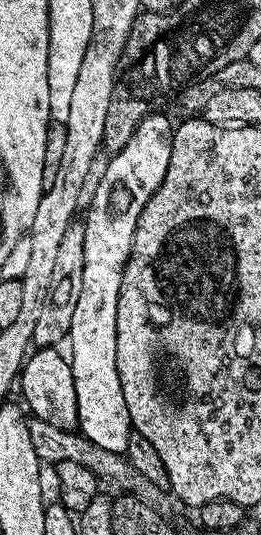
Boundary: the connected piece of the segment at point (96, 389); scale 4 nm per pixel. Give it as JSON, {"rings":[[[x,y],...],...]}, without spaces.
{"rings":[[[153,110],[148,116],[145,116],[139,122],[139,126],[131,134],[131,138],[123,146],[123,150],[112,153],[107,172],[103,174],[103,180],[99,183],[99,190],[95,190],[95,198],[89,200],[89,207],[84,213],[83,223],[85,226],[85,237],[83,238],[83,290],[79,290],[79,302],[75,302],[75,315],[71,317],[71,330],[67,337],[67,345],[73,351],[73,357],[69,360],[69,368],[73,371],[71,375],[71,386],[75,390],[75,398],[77,399],[77,424],[79,425],[80,435],[86,436],[88,440],[95,446],[99,446],[103,450],[111,450],[112,452],[120,452],[125,454],[128,450],[128,438],[131,431],[129,415],[127,414],[127,402],[123,402],[123,386],[119,382],[119,370],[117,369],[117,303],[119,302],[119,286],[123,282],[123,270],[127,266],[127,258],[131,254],[131,246],[135,238],[135,226],[139,222],[139,214],[143,214],[143,206],[147,206],[147,202],[151,198],[151,194],[155,194],[155,190],[159,190],[159,186],[163,182],[163,174],[167,174],[167,166],[171,162],[171,146],[173,145],[173,129],[174,121],[169,121],[167,117],[161,116],[160,111]]]}

